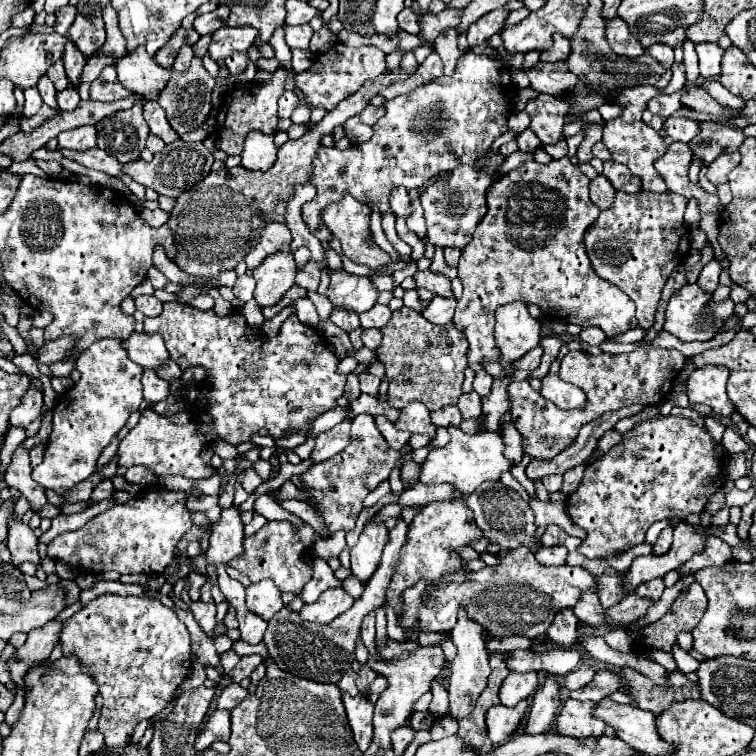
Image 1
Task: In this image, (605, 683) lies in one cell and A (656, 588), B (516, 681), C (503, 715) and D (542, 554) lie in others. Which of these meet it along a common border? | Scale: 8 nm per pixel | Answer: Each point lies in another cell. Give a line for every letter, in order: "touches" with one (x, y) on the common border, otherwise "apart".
A: apart
B: apart
C: apart
D: apart

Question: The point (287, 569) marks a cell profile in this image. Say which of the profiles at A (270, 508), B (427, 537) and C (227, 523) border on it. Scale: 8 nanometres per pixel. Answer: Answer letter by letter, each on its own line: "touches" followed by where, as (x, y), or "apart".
A: touches (289, 521)
B: apart
C: touches (238, 554)

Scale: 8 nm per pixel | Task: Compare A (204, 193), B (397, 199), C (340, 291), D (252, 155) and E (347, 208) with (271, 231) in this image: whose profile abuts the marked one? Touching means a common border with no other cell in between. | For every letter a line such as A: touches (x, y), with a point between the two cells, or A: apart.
A: touches (260, 234)
B: apart
C: apart
D: apart
E: apart

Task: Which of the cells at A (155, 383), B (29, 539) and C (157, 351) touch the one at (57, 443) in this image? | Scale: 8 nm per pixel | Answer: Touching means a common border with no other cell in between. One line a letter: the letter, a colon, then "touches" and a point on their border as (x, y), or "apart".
A: touches (141, 384)
B: apart
C: touches (129, 357)

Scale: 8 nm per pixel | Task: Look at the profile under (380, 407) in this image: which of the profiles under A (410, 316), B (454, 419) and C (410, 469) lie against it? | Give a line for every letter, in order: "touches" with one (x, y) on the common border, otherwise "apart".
A: touches (391, 405)
B: apart
C: apart

